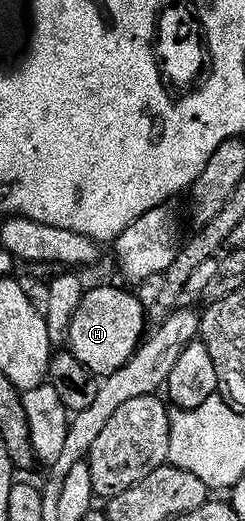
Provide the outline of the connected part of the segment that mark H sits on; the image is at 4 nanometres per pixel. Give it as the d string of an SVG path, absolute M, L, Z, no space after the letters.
M92 288L84 293L82 302L68 327L67 351L93 373L103 378L113 376L139 350L145 337L146 304L124 288Z

